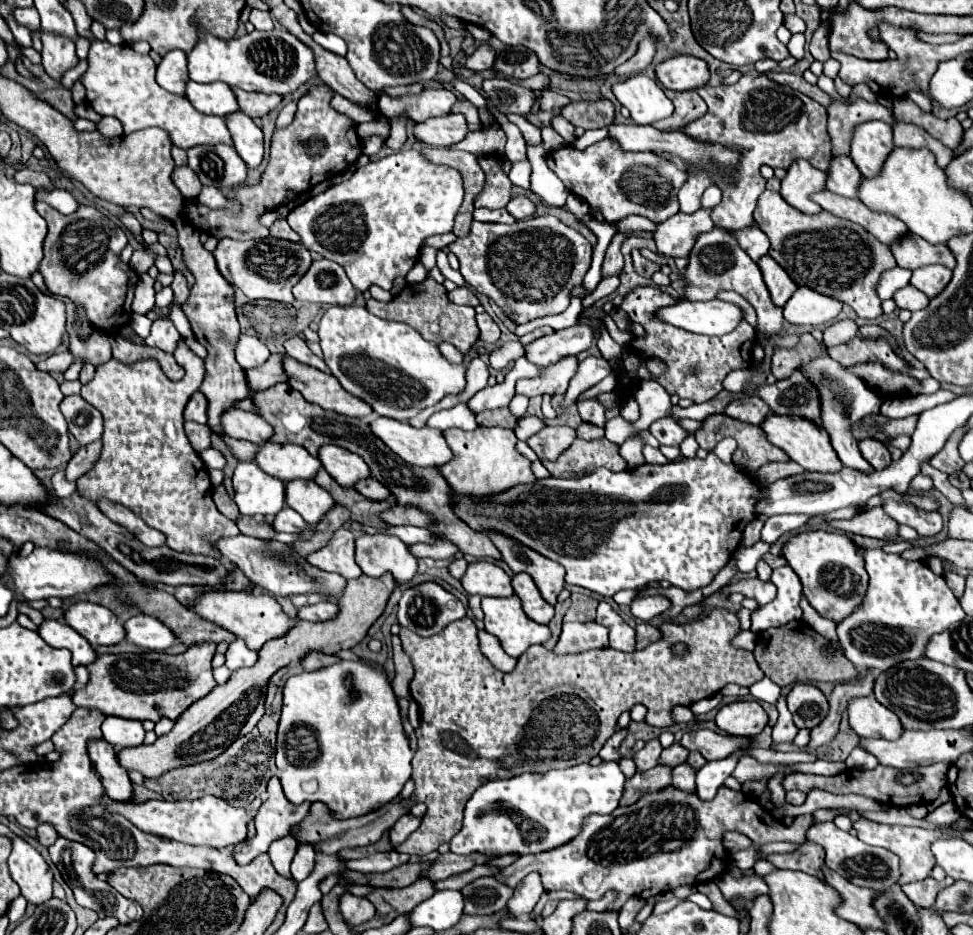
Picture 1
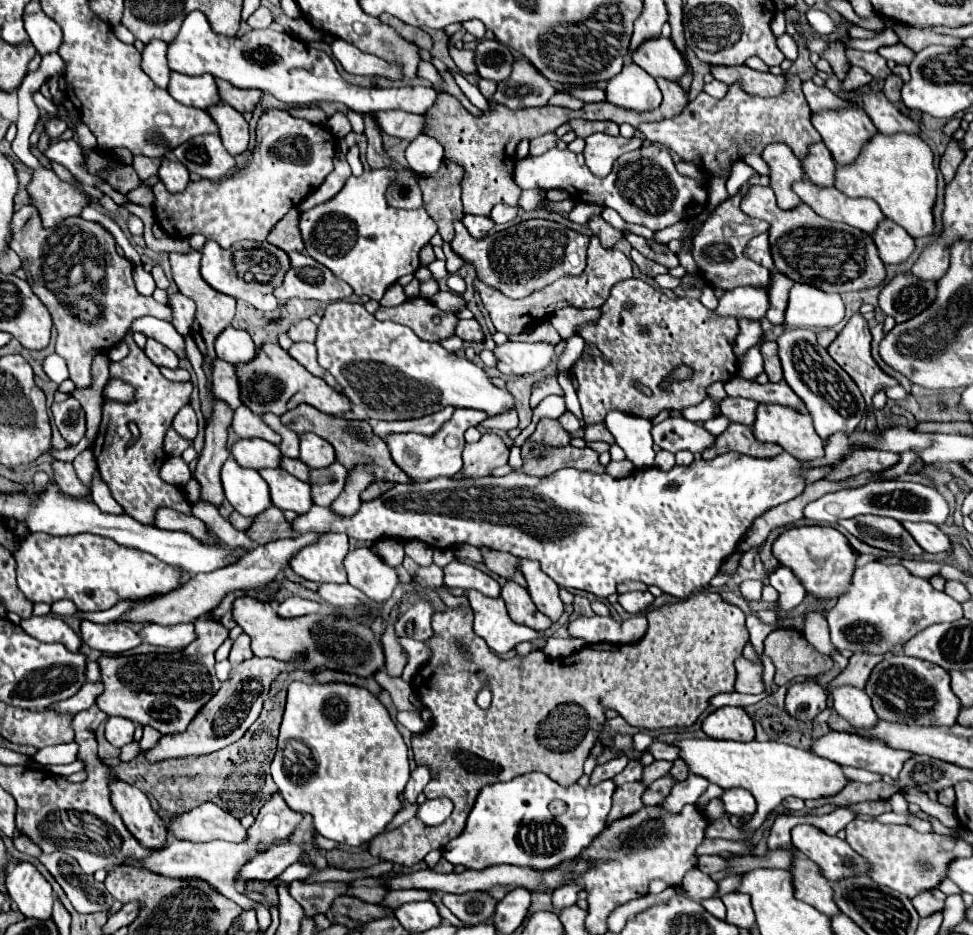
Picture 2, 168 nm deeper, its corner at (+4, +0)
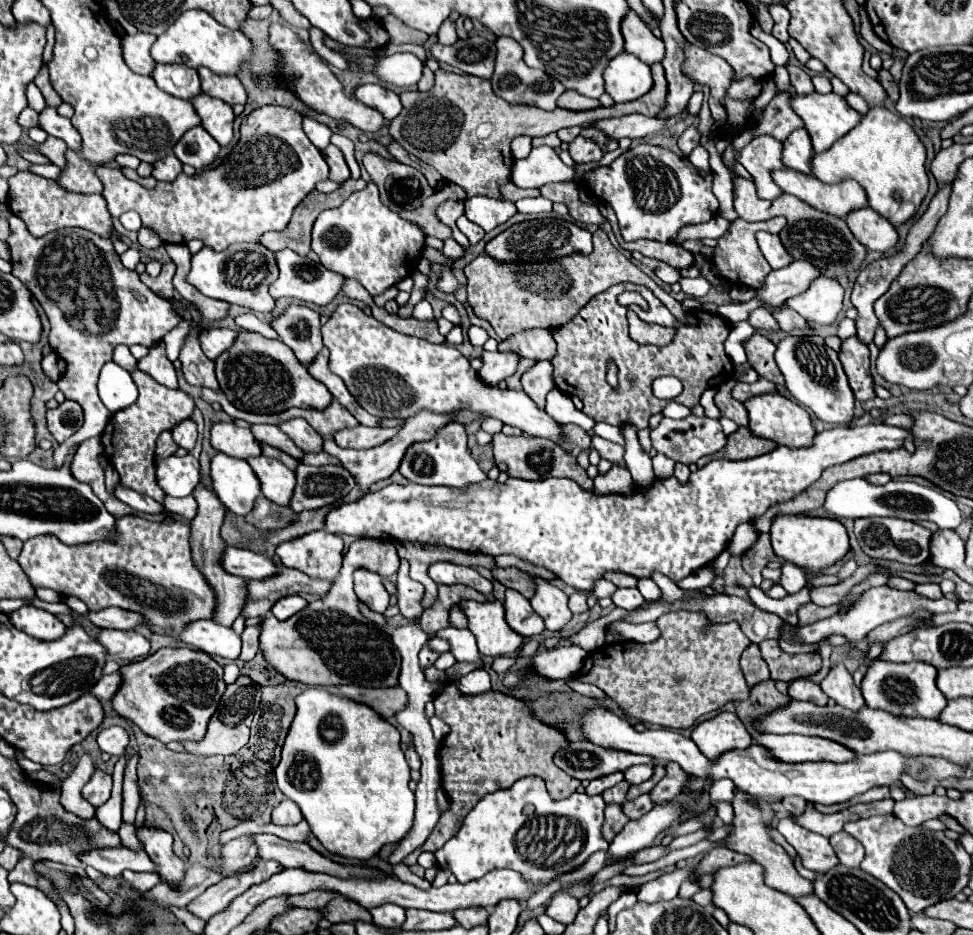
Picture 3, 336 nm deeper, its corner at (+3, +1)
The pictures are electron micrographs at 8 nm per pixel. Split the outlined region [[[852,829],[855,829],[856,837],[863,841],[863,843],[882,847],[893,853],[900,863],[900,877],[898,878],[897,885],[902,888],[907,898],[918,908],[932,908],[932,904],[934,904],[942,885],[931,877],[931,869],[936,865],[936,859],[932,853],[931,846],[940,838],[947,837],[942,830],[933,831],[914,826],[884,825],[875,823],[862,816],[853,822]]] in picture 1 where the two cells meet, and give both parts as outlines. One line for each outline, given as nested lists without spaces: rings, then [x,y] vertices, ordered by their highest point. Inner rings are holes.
[[[862,816],[853,822],[852,829],[855,829],[856,837],[863,841],[863,843],[887,849],[887,851],[890,851],[898,858],[900,863],[900,877],[898,878],[897,885],[900,887],[916,881],[922,881],[931,876],[931,869],[936,865],[936,859],[932,853],[931,846],[940,838],[947,837],[942,830],[933,831],[914,826],[884,825],[875,823]]]
[[[931,876],[922,881],[901,886],[907,898],[918,908],[922,909],[932,908],[932,904],[934,904],[941,887],[941,883],[938,883]]]

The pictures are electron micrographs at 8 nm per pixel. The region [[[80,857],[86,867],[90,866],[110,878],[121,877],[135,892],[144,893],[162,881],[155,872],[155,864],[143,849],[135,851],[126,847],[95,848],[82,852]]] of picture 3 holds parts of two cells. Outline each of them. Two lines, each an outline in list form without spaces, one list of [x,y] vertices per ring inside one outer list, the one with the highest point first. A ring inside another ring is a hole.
[[[126,847],[95,848],[82,852],[80,857],[86,867],[90,866],[110,878],[121,877],[125,870],[136,873],[155,872],[155,864],[143,849],[135,851]]]
[[[125,870],[121,874],[121,878],[132,887],[133,891],[144,893],[152,889],[156,884],[159,884],[160,876],[156,872],[140,872],[136,873],[133,870]]]

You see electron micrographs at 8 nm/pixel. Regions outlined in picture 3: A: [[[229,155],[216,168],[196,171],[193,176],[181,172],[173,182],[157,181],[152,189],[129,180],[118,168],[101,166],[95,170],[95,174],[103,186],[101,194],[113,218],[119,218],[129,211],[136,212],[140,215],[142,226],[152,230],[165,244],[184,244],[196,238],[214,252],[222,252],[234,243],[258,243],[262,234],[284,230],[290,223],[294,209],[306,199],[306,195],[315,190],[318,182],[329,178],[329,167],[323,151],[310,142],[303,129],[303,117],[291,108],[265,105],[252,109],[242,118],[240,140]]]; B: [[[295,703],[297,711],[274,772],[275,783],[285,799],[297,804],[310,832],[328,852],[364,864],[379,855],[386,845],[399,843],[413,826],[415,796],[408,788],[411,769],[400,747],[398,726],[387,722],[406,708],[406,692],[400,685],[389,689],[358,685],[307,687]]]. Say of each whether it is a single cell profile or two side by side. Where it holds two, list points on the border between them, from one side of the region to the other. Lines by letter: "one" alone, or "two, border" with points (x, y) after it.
A: one
B: two, border (325, 688), (336, 695), (364, 703), (386, 720)

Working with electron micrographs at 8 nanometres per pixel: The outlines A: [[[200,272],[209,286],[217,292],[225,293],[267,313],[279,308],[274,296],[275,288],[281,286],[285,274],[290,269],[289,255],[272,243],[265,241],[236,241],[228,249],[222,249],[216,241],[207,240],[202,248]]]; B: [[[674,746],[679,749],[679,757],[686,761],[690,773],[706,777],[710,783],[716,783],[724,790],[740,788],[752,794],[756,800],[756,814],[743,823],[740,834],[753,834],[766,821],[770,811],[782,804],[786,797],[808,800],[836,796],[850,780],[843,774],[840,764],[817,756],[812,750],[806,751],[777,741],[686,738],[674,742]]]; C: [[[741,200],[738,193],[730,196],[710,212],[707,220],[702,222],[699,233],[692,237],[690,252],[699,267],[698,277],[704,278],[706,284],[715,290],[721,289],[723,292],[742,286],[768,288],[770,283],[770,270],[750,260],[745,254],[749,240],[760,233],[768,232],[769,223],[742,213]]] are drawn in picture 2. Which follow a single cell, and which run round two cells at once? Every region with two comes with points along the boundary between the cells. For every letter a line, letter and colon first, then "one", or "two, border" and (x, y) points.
A: one
B: one
C: one

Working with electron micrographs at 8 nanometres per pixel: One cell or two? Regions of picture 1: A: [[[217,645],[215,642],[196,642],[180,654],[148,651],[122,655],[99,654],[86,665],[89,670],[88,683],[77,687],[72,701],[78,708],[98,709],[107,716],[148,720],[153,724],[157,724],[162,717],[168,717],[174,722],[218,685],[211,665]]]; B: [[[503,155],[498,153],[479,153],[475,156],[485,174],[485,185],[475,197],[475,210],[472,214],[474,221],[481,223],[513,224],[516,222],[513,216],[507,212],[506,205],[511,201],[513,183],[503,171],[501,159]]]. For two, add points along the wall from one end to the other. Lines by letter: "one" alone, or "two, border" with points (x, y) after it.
A: one
B: two, border (476, 208), (491, 209), (505, 208)

